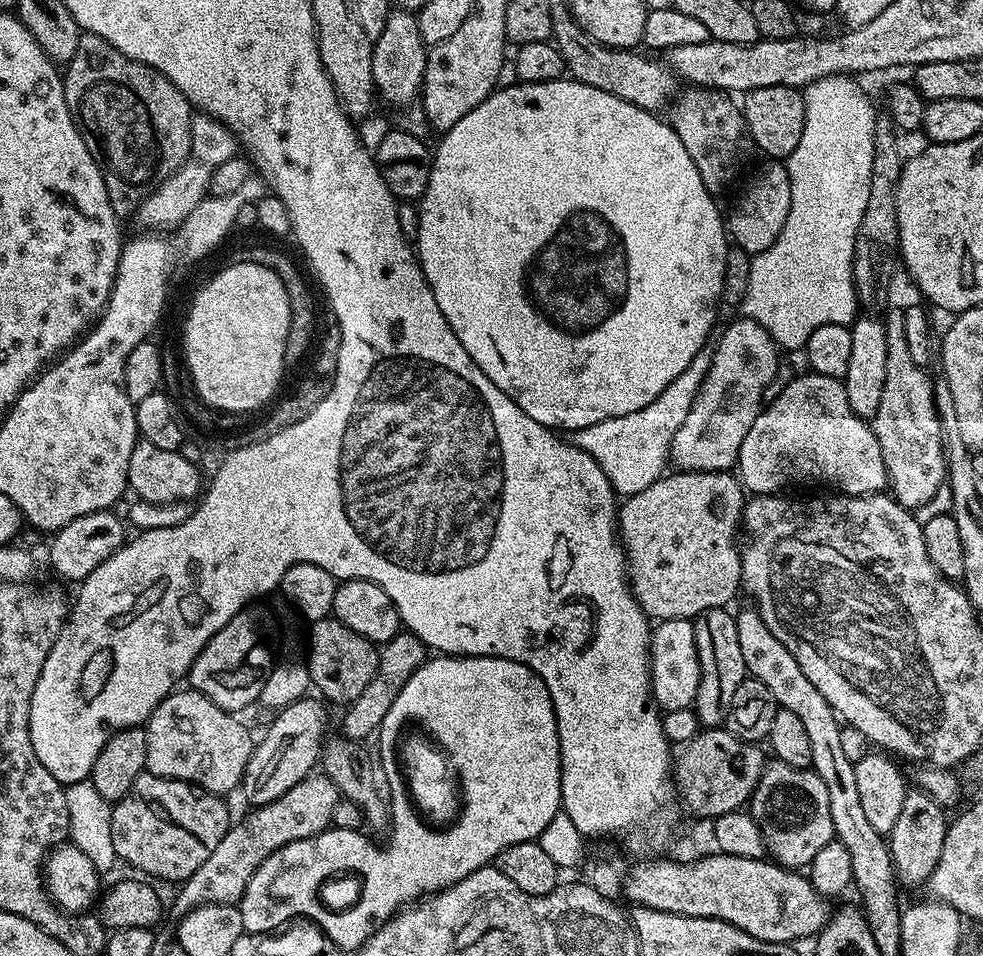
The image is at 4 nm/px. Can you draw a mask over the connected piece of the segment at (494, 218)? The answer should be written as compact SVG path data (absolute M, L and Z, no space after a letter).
M571 78L537 84L517 82L508 88L497 87L492 95L486 97L478 106L474 106L474 110L470 110L466 118L458 118L458 122L454 122L454 126L450 126L450 130L439 137L440 145L434 148L430 182L418 201L420 217L418 218L418 234L414 238L414 251L419 259L420 269L424 272L426 282L434 294L434 302L438 302L438 310L442 310L454 334L458 334L458 342L466 346L466 354L474 358L478 370L482 370L482 374L486 374L486 378L490 378L490 382L494 382L494 386L498 386L502 394L506 394L517 406L526 410L526 414L530 414L534 422L547 428L553 430L565 428L565 433L571 434L579 428L594 426L594 422L606 422L606 418L622 418L622 414L634 414L634 410L642 410L642 406L650 406L650 402L654 402L654 398L658 398L658 394L662 394L662 390L666 390L666 386L670 386L670 382L674 382L674 378L678 378L678 374L682 374L682 370L686 370L686 366L694 362L694 354L705 351L707 344L704 343L707 342L708 335L716 324L716 307L722 304L724 271L730 247L730 240L726 235L726 220L724 216L720 217L720 212L712 201L715 200L713 193L706 190L702 182L702 174L698 166L694 166L694 158L686 154L686 146L682 146L682 138L678 138L671 123L664 121L663 124L660 119L659 115L642 110L622 98L614 98L614 94L606 94L606 90L586 86Z

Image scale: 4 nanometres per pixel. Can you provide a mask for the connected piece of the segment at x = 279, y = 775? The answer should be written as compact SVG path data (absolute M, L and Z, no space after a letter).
M308 694L304 699L296 700L273 715L276 717L265 730L264 737L255 741L252 757L244 771L242 793L252 803L250 805L273 803L296 783L311 776L317 767L326 739L324 727L328 724L328 712L324 707L326 704L323 699Z

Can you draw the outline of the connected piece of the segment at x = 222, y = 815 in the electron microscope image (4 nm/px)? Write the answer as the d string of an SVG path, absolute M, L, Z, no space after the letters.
M146 770L134 778L134 786L122 799L115 801L112 807L111 837L114 842L117 861L129 864L137 868L145 877L157 876L160 880L177 880L183 882L191 878L194 870L214 854L218 842L228 832L230 819L228 820L228 808L224 805L225 797L215 792L206 792L194 784L187 784L185 780L171 780L150 774Z

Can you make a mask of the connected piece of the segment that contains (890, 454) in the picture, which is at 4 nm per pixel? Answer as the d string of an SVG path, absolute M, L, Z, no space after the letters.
M891 308L885 311L883 317L886 330L886 381L878 410L872 417L872 425L882 447L891 495L904 508L914 510L934 498L938 487L947 481L947 460L944 456L943 432L933 400L933 379L929 378L930 374L925 369L914 363L906 346L904 308Z

